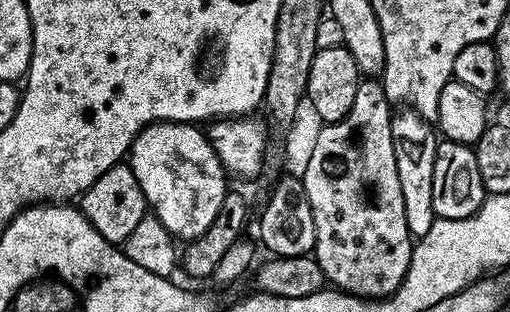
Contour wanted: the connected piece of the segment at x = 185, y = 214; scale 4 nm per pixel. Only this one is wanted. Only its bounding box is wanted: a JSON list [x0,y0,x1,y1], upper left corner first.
[126,122,230,240]

